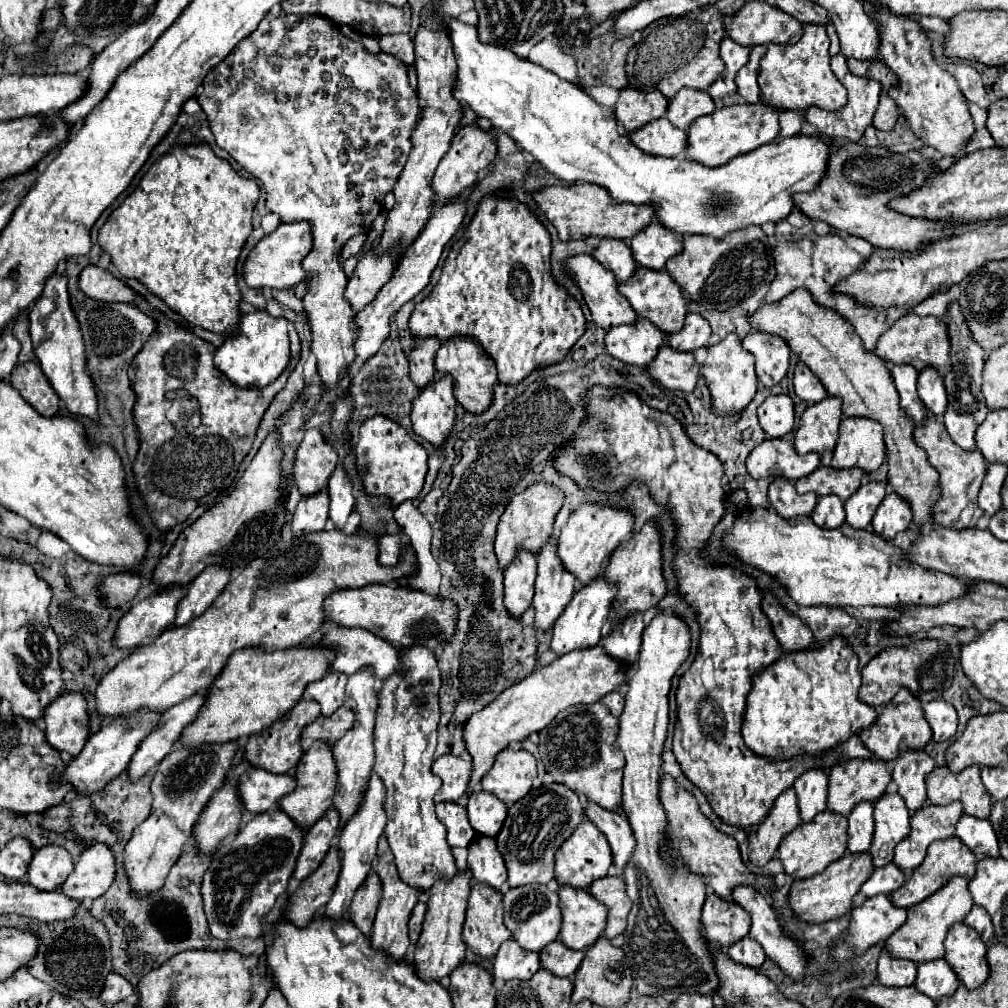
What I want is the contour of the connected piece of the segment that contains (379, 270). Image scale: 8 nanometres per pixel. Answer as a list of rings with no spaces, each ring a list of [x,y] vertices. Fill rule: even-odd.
[[[371,248],[359,260],[345,290],[345,298],[351,302],[355,312],[359,312],[365,304],[369,304],[375,298],[379,288],[391,278],[393,270],[395,256],[375,256],[375,248]]]

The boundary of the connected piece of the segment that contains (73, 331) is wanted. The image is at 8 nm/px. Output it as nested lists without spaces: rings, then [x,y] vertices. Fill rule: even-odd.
[[[53,272],[51,278],[45,280],[43,292],[39,300],[29,310],[29,330],[35,346],[35,356],[49,378],[49,384],[57,392],[57,396],[65,402],[65,408],[71,414],[91,418],[95,424],[99,422],[97,414],[97,396],[91,376],[87,374],[87,358],[83,348],[83,334],[79,332],[79,320],[75,320],[75,312],[71,312],[71,298],[67,292],[67,276]]]

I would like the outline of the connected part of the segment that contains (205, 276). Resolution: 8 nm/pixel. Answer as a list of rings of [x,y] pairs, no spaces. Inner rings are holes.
[[[205,142],[173,146],[147,170],[139,188],[111,212],[97,242],[123,276],[141,280],[189,324],[231,334],[241,316],[235,264],[253,230],[251,214],[257,198],[255,180],[239,176]]]

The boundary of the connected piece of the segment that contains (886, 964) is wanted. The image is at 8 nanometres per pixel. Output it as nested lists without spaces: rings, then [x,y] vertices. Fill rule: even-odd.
[[[885,948],[879,956],[877,978],[883,986],[911,986],[917,976],[917,966],[911,960],[893,958]]]

